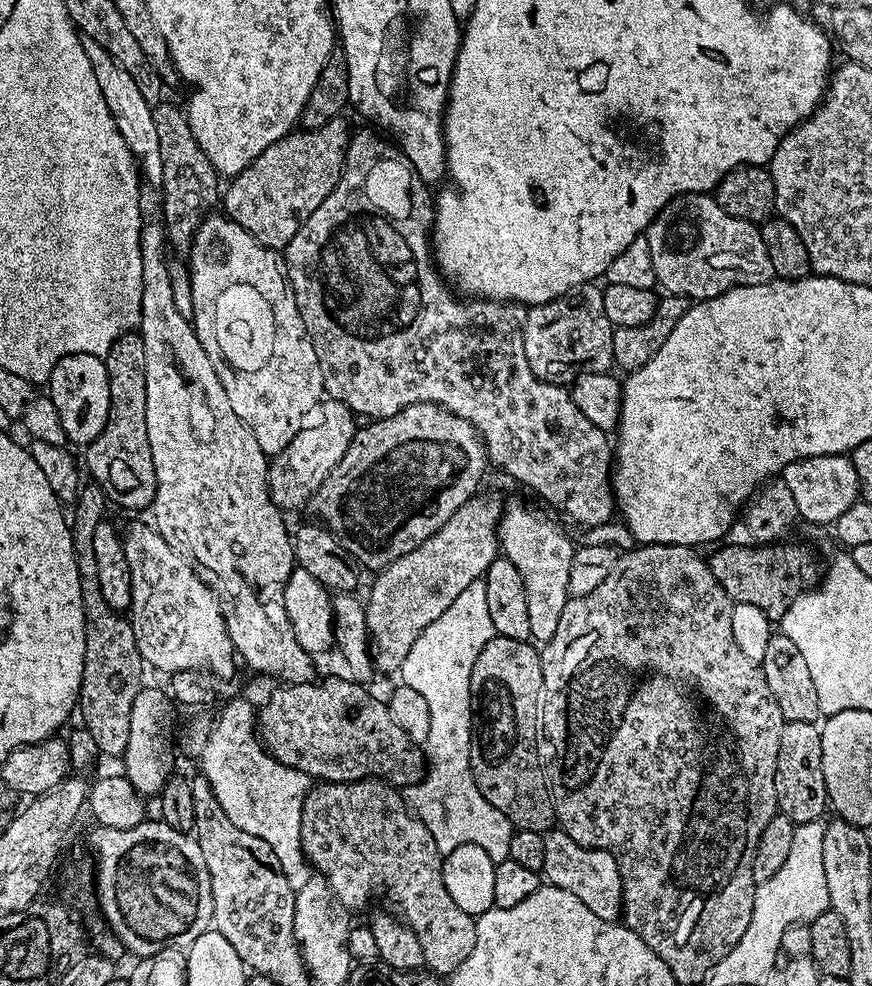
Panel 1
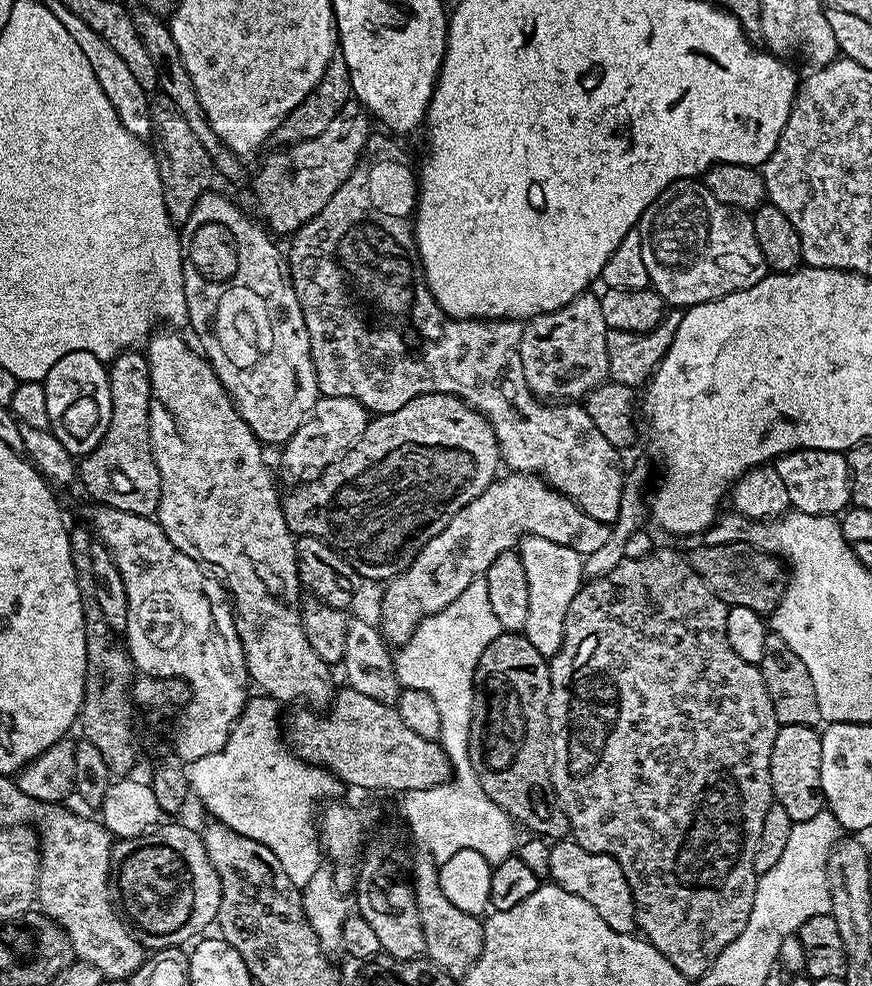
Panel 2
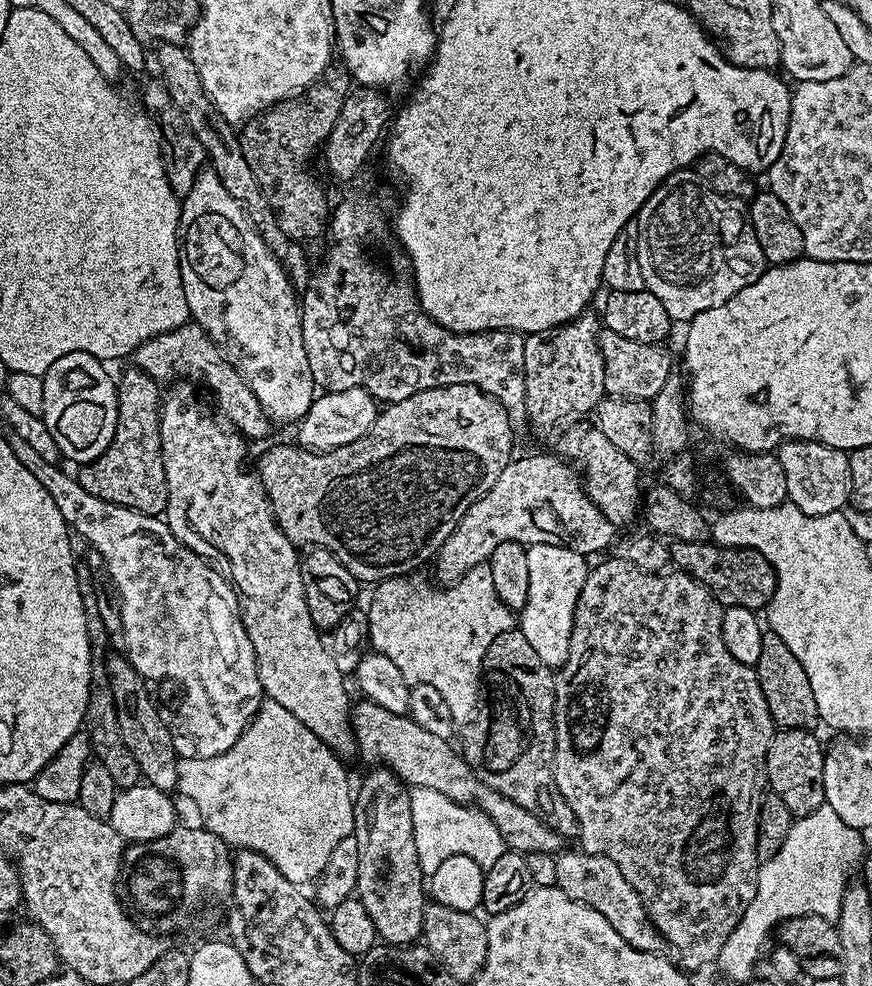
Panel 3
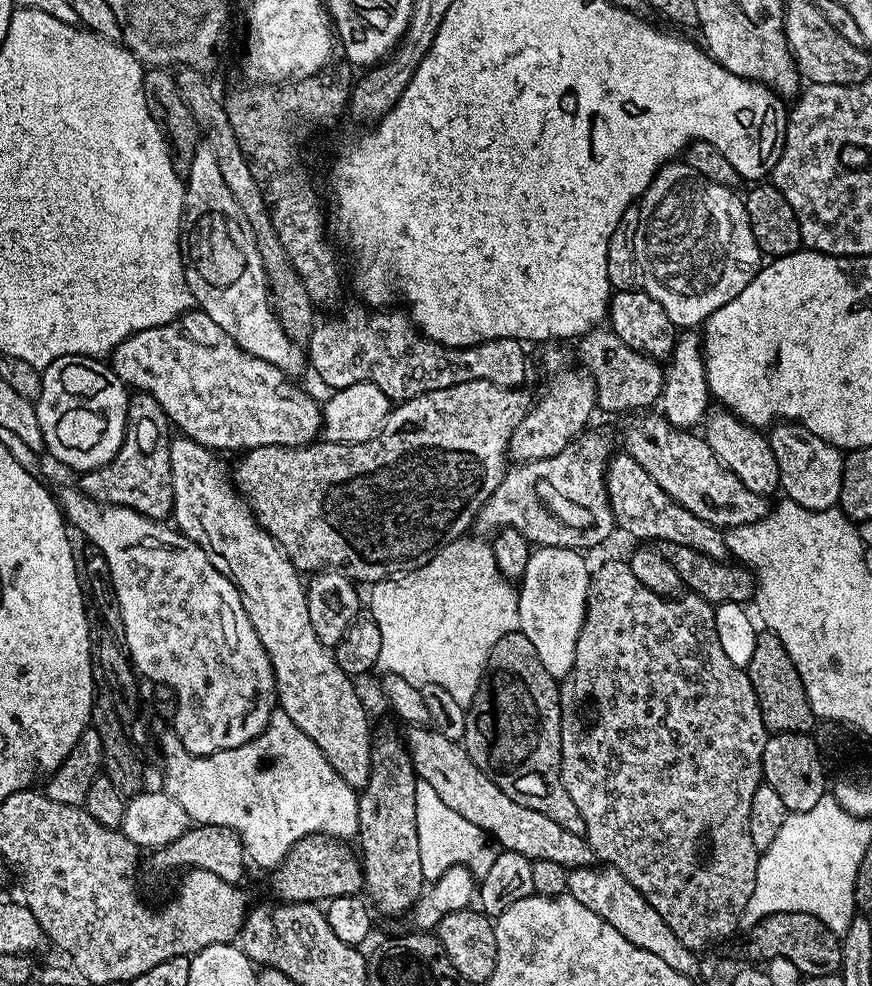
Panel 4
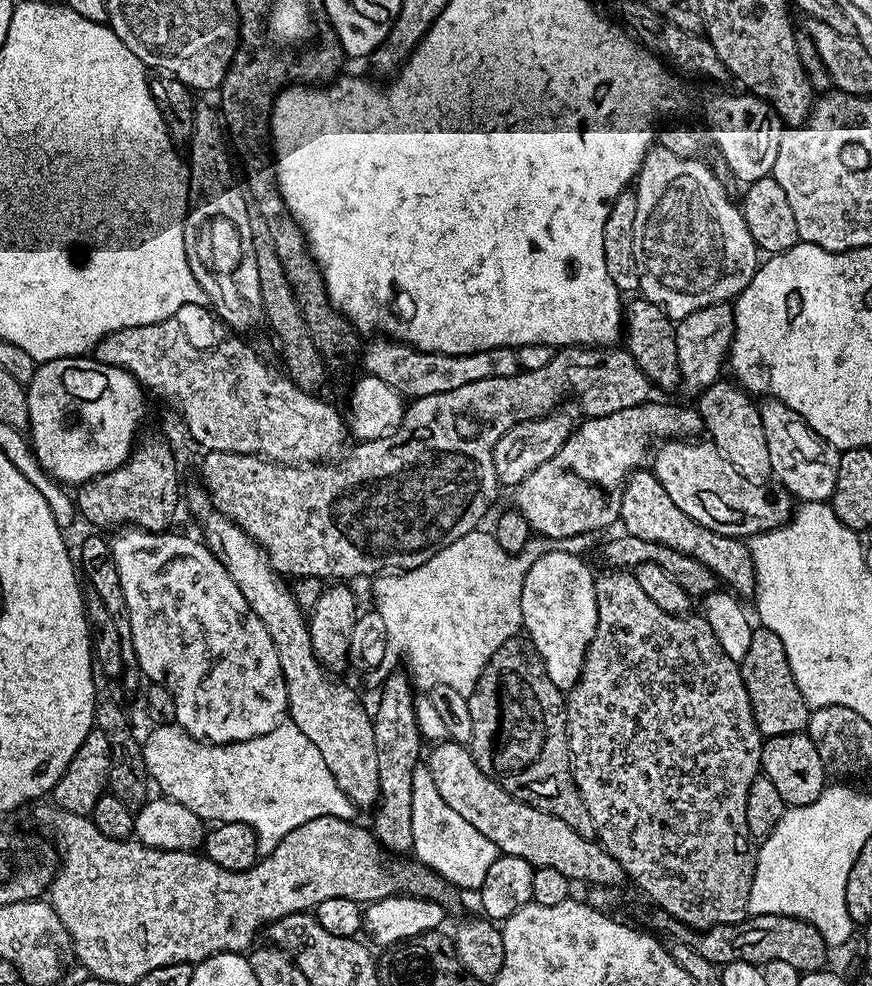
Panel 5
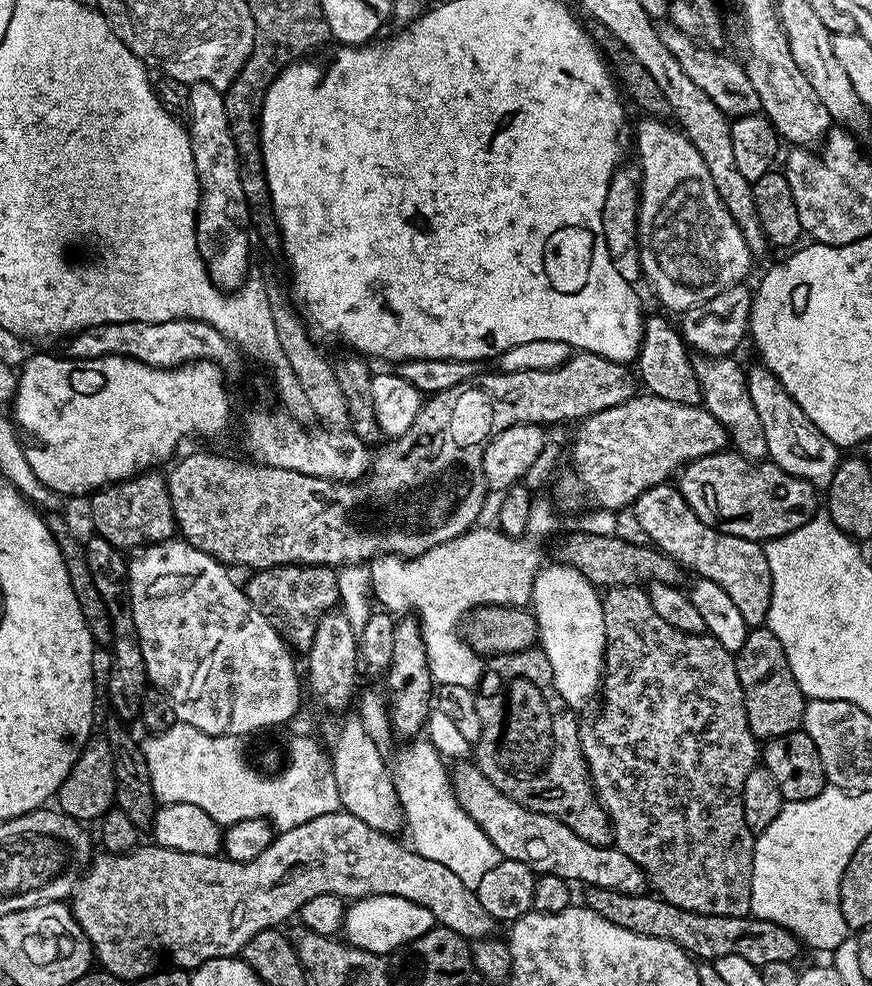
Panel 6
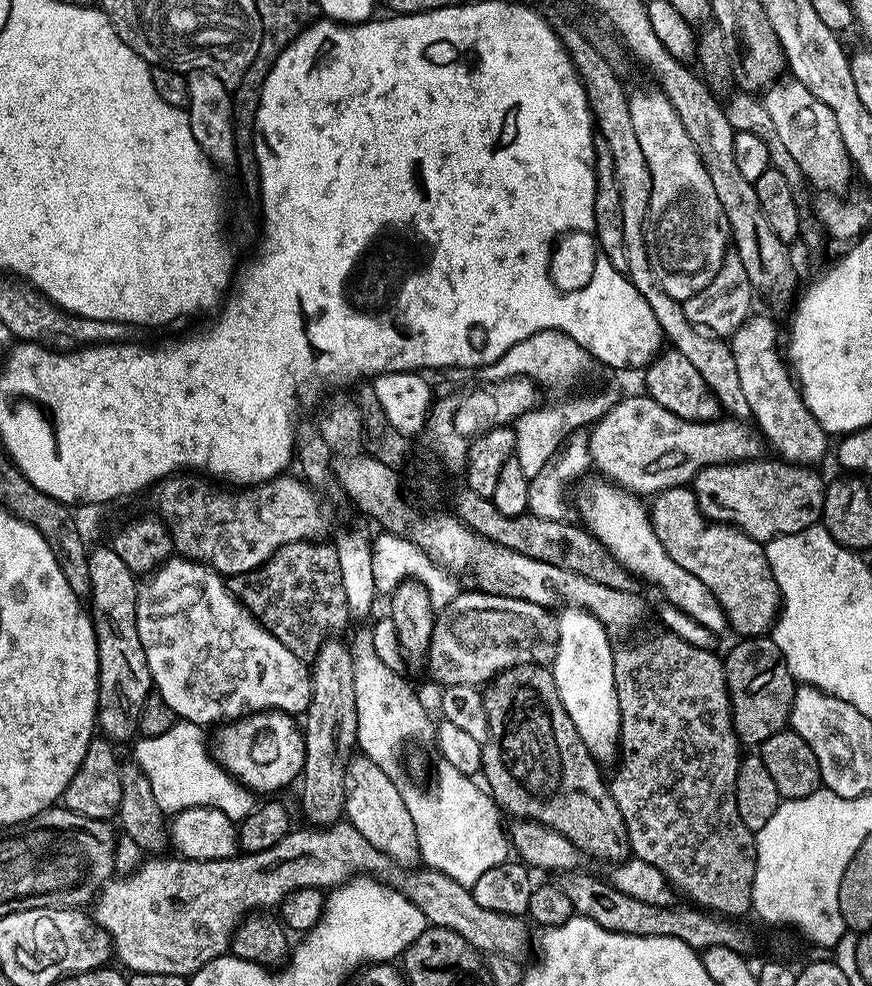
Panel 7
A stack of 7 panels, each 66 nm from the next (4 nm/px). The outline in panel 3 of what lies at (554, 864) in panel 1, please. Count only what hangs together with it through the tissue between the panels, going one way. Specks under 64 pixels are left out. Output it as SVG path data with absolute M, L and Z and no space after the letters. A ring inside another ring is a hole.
M564 850L556 856L558 866L556 887L563 890L571 900L577 900L598 910L598 914L602 914L602 918L606 918L606 922L610 922L610 926L614 926L614 930L622 934L624 941L638 951L663 953L666 948L664 936L654 926L644 908L642 898L636 893L634 886L626 882L622 870L618 870L618 866L610 862L610 858L595 856L583 850L575 851Z

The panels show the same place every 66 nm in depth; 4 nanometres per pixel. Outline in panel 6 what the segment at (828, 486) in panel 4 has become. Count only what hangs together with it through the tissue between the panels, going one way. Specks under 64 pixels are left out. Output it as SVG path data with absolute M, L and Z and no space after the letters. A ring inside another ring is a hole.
M749 367L746 375L750 399L754 402L754 410L758 410L758 419L762 421L762 430L766 434L767 459L786 470L786 474L815 484L817 489L827 489L842 459L841 449L830 442L830 438L826 438L826 434L822 434L818 426L810 422L810 418L806 418L802 406L798 406L798 402L792 400L790 394L786 394L784 387L768 368Z

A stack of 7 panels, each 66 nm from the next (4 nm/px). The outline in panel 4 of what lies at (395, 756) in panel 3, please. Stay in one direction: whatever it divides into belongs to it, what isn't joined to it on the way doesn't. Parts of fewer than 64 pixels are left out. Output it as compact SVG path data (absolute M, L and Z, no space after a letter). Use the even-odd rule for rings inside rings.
M412 726L407 731L408 753L417 777L423 783L434 786L438 798L442 798L442 802L446 802L446 806L450 806L450 810L454 810L454 814L462 814L462 818L466 818L466 822L474 822L474 826L478 826L491 837L503 851L517 852L531 861L558 862L558 866L569 870L587 868L593 863L592 848L584 836L566 830L566 826L554 822L554 818L546 818L546 814L538 814L538 810L530 810L530 806L522 806L518 802L514 802L514 798L510 798L510 794L502 791L485 772L478 770L478 766L474 766L474 762L465 750L463 743L446 738L431 726Z

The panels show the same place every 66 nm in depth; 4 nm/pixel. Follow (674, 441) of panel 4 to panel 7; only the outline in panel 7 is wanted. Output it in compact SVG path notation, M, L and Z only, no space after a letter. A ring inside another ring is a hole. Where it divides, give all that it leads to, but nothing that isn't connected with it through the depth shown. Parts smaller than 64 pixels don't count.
M768 459L703 468L690 487L705 516L719 524L740 528L750 538L761 542L801 532L817 523L824 515L825 477L820 477L812 466Z

